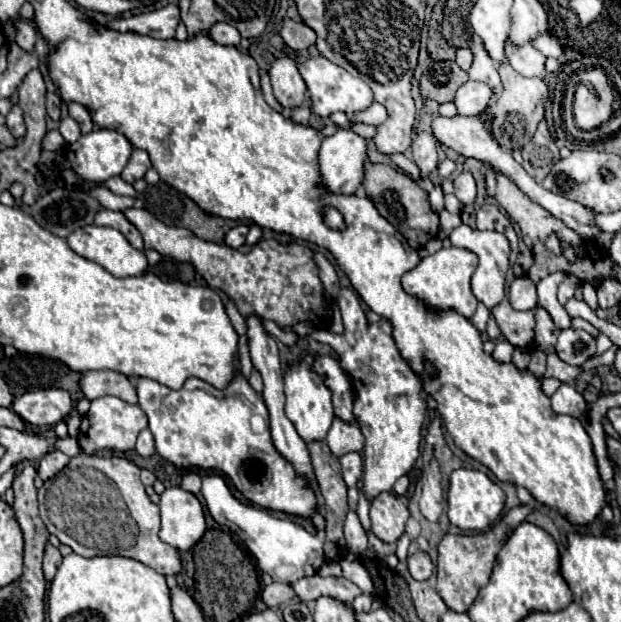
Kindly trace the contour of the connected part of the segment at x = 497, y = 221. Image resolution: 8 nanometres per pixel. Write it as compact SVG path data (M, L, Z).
M483 204L481 210L477 212L477 228L479 230L497 230L503 232L510 242L510 261L516 261L518 253L518 236L511 226L511 222L499 212L497 206L493 204Z

